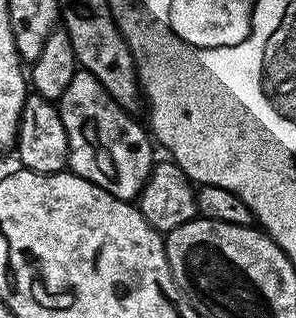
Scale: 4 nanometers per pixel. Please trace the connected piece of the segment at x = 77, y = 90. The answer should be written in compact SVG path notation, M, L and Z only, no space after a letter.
M82 68L76 69L73 80L69 80L69 88L65 88L63 95L57 99L57 105L61 124L65 124L65 132L69 140L67 161L70 173L105 188L105 192L117 196L122 202L138 199L140 192L143 191L143 185L151 174L153 165L153 157L151 158L153 142L148 131L144 127L143 131L131 119L134 117L111 99L109 92L97 80L97 76L93 76L89 71Z

